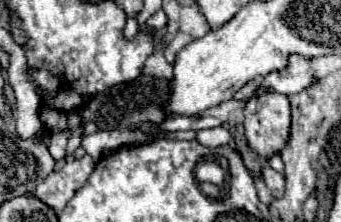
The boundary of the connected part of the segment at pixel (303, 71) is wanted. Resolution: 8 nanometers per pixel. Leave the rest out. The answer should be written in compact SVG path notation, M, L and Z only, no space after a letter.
M292 53L288 57L288 65L284 69L272 71L264 77L262 87L268 87L282 95L294 95L294 93L300 93L302 89L314 85L316 81L318 81L318 77L314 75L314 71L310 67L310 59L306 59L298 53Z

